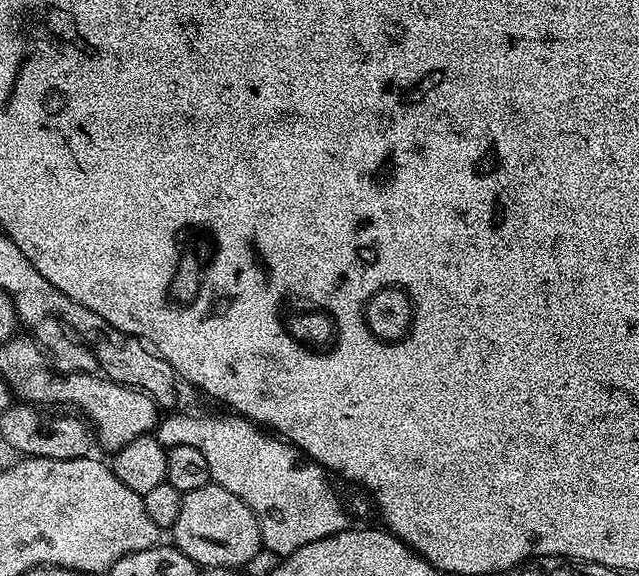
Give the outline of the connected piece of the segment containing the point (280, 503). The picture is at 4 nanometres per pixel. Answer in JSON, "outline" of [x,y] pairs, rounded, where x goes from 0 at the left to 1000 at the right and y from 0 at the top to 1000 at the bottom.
{"outline":[[[300,719],[258,720],[263,724],[258,729],[255,724],[241,745],[244,766],[255,771],[258,780],[266,780],[275,771],[305,774],[329,807],[330,839],[360,851],[360,858],[372,858],[372,865],[379,865],[379,872],[391,878],[407,910],[408,946],[415,953],[421,951],[432,969],[448,967],[485,941],[498,941],[546,915],[548,903],[538,891],[524,851],[513,842],[515,828],[509,814],[499,806],[471,795],[465,780],[452,774],[443,762],[408,747],[402,738],[379,726],[365,726],[362,720],[357,720],[358,724],[294,720]]]}

